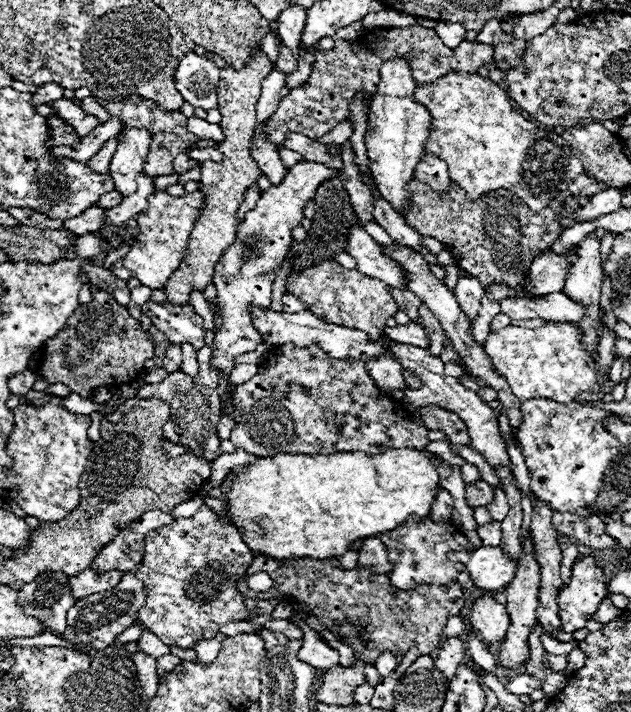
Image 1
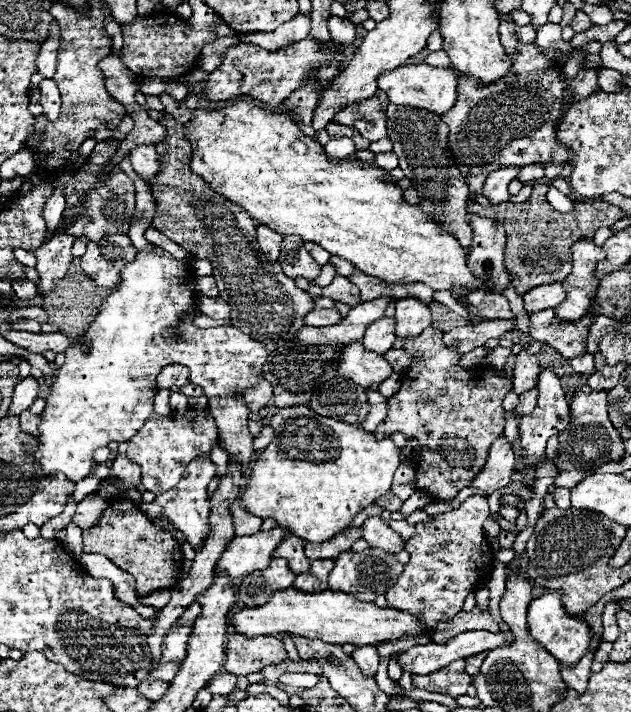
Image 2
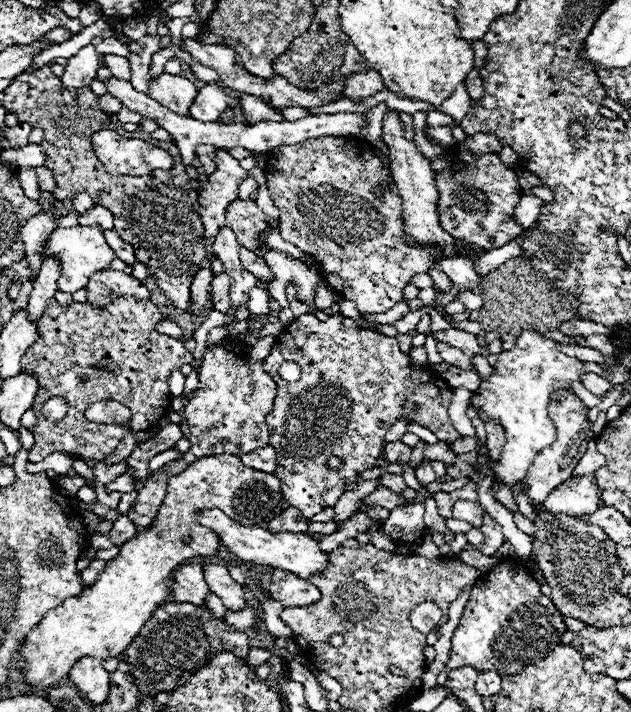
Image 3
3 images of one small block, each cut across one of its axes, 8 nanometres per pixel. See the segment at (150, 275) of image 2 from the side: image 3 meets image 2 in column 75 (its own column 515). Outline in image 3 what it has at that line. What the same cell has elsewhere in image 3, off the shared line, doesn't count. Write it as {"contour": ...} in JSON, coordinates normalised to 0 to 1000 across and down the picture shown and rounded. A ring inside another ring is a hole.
{"contour":[[[830,463],[811,492],[789,497],[789,511],[780,520],[780,531],[761,537],[758,551],[748,553],[748,565],[758,576],[792,590],[802,601],[802,624],[792,643],[783,649],[783,657],[777,657],[783,671],[799,680],[824,677],[843,654],[849,638],[878,624],[881,601],[865,576],[872,556],[884,545],[906,548],[903,537],[919,537],[919,525],[926,522],[929,520],[919,506],[891,497],[881,480],[859,475],[856,466]]]}

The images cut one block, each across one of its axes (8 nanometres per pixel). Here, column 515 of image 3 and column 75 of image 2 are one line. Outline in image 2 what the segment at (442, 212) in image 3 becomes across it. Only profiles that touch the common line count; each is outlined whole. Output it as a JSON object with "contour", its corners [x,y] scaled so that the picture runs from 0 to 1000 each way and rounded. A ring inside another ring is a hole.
{"contour":[[[171,194],[152,202],[152,208],[146,211],[139,228],[127,236],[127,242],[120,244],[92,244],[82,250],[86,261],[98,261],[101,278],[105,278],[105,289],[124,289],[133,287],[133,298],[105,320],[98,320],[101,329],[114,329],[117,334],[136,331],[139,337],[158,337],[162,331],[174,331],[174,329],[200,329],[212,303],[212,256],[190,239],[190,236],[177,236],[168,253],[158,253],[158,242],[165,233],[174,230],[177,219],[184,216],[187,208],[187,197]]]}

